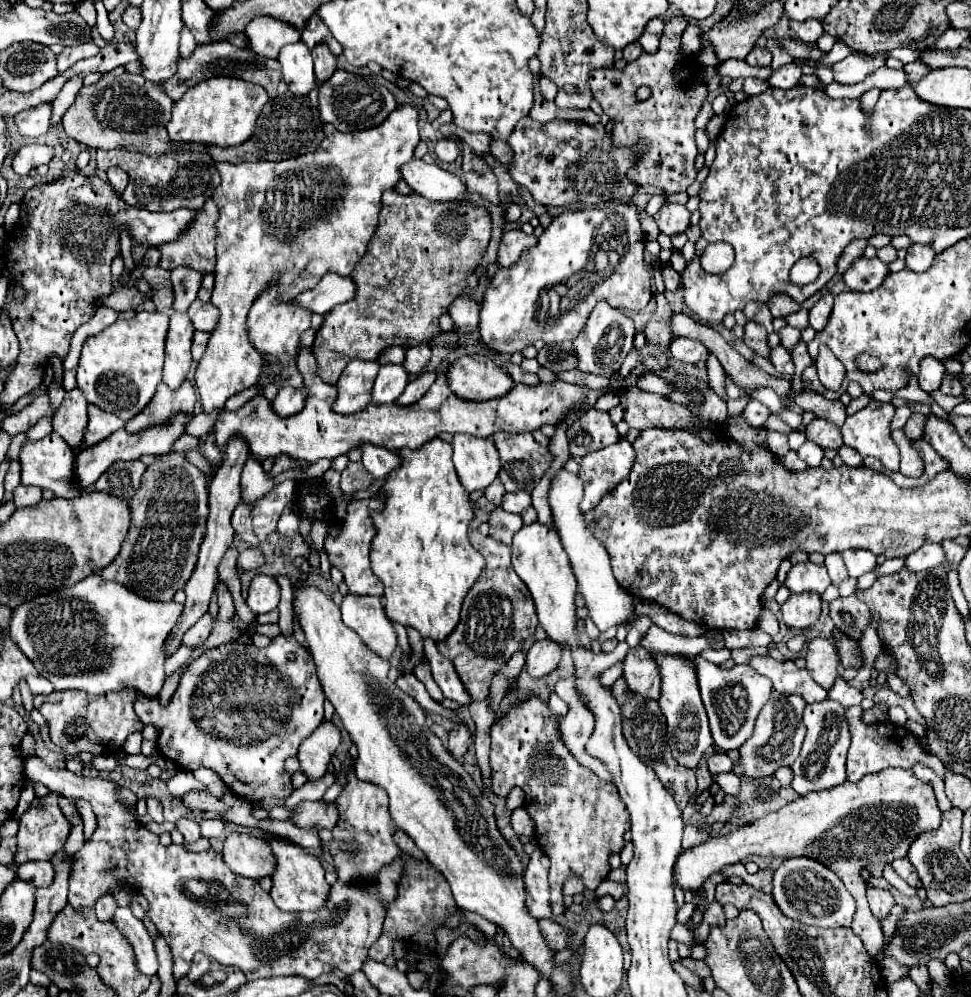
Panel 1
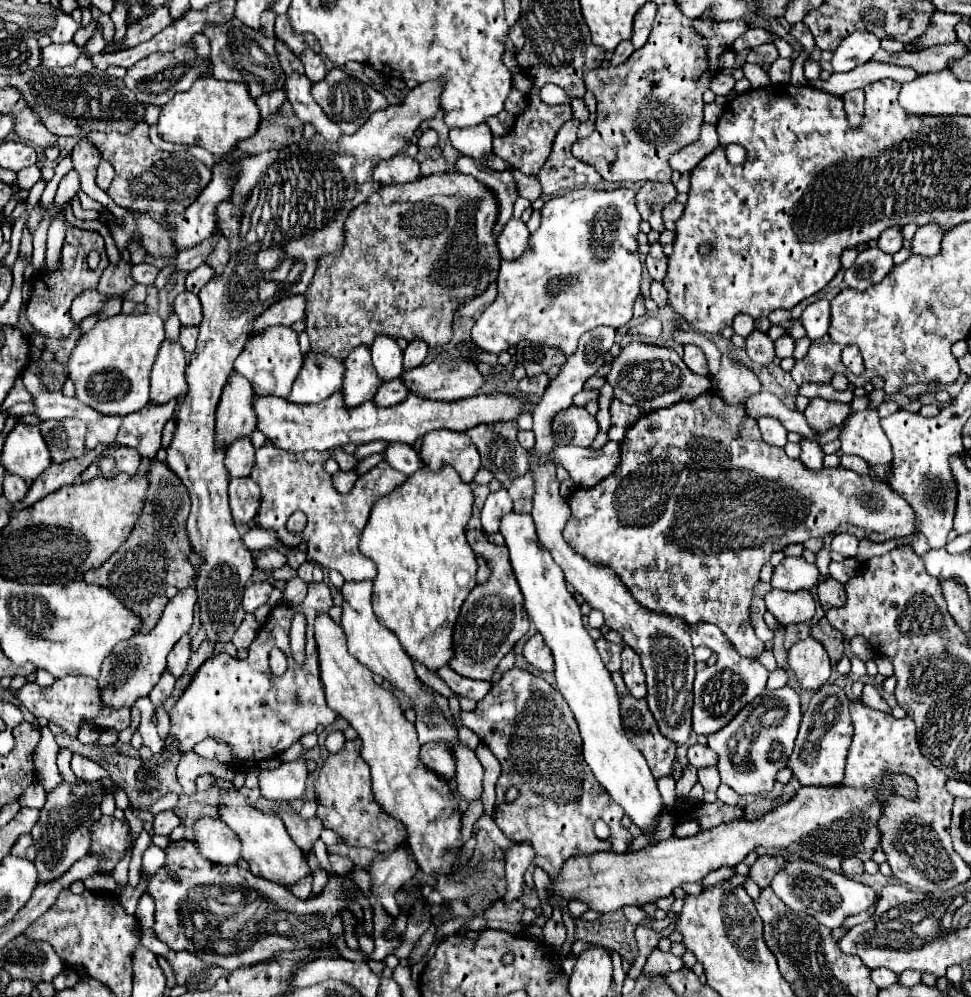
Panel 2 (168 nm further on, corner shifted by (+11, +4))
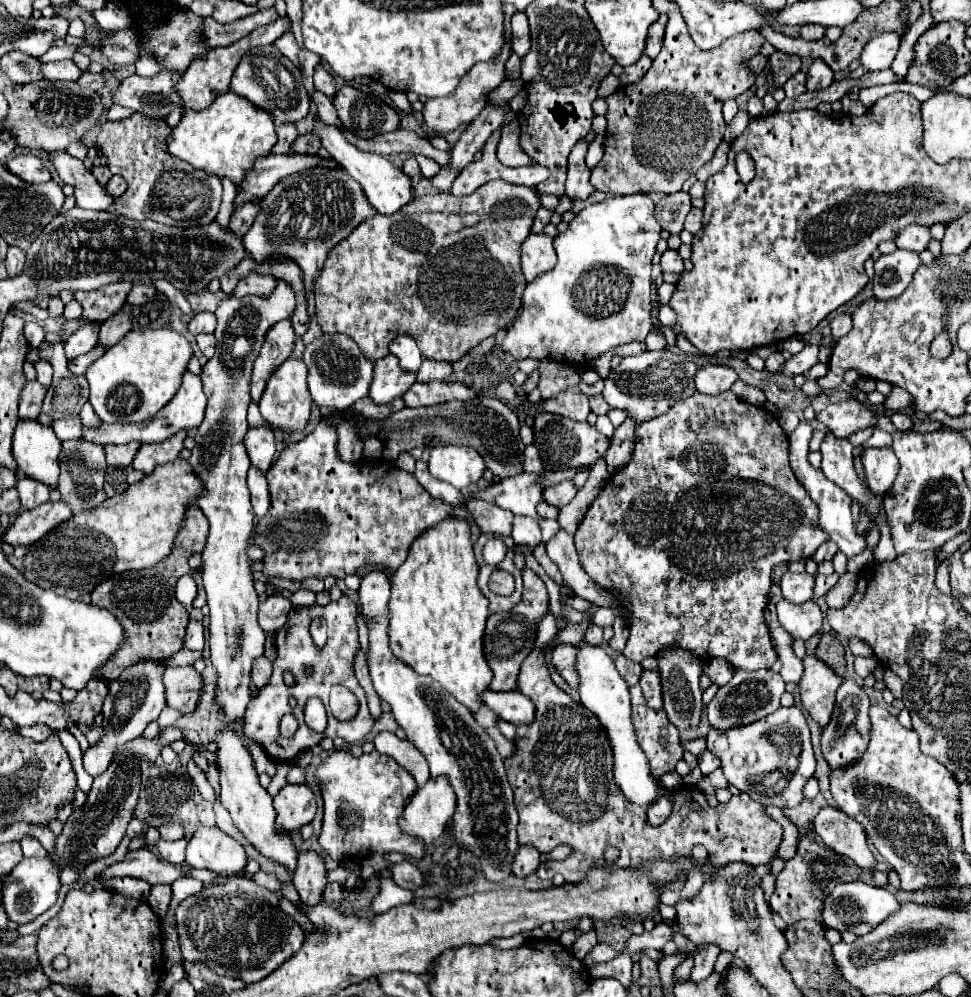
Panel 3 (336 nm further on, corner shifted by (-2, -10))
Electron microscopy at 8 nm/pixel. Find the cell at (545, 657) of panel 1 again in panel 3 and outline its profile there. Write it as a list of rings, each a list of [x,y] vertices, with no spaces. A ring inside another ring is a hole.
[[[558,645],[552,651],[552,663],[568,681],[568,685],[574,689],[580,685],[580,677],[576,675],[576,653],[578,653],[576,645]]]

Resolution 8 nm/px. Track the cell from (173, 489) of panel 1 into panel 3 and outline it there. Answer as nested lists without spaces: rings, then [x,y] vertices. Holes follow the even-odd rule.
[[[192,505],[188,509],[184,527],[180,529],[180,535],[172,549],[172,555],[168,559],[160,561],[152,569],[112,575],[110,579],[100,583],[90,593],[90,599],[92,599],[90,603],[96,607],[102,607],[102,609],[108,609],[120,621],[120,625],[124,627],[124,635],[126,635],[126,643],[120,645],[112,653],[112,657],[108,657],[108,661],[104,663],[104,667],[100,667],[100,671],[94,673],[96,679],[114,681],[130,665],[136,665],[136,663],[148,661],[148,659],[166,659],[182,649],[184,631],[188,625],[188,611],[184,609],[182,603],[178,603],[178,599],[174,595],[174,587],[176,587],[178,577],[188,573],[198,583],[198,599],[194,601],[194,607],[202,607],[206,603],[206,593],[204,593],[204,587],[200,581],[200,573],[196,573],[188,565],[190,555],[200,553],[206,545],[206,539],[208,539],[208,519],[196,505]]]

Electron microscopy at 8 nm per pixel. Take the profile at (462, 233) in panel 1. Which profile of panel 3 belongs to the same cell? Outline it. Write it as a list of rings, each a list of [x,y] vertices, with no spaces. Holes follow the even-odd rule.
[[[492,181],[492,183],[486,183],[484,187],[480,187],[480,191],[474,191],[472,195],[466,195],[466,197],[454,197],[450,193],[424,195],[424,197],[416,197],[410,203],[406,203],[406,207],[402,207],[398,213],[374,215],[372,219],[366,219],[344,241],[340,241],[336,247],[332,247],[332,251],[328,253],[328,259],[324,263],[322,275],[316,281],[316,291],[314,291],[316,317],[318,317],[322,331],[324,333],[340,331],[340,333],[350,335],[362,347],[364,355],[368,355],[372,361],[378,361],[384,355],[388,355],[388,343],[394,339],[394,335],[402,335],[402,333],[408,333],[412,337],[420,335],[420,351],[426,359],[450,361],[450,363],[458,361],[480,341],[484,341],[486,337],[494,337],[500,329],[508,329],[514,323],[514,319],[522,307],[522,293],[526,289],[526,279],[524,279],[522,267],[520,267],[520,245],[530,235],[532,223],[536,219],[536,211],[540,207],[542,207],[540,193],[536,189],[524,187],[524,185],[512,185],[512,183],[504,183],[504,181]]]

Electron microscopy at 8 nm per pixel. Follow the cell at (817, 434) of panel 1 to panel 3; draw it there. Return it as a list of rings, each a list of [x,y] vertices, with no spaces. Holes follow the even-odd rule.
[[[844,399],[838,403],[828,405],[822,413],[816,415],[836,437],[848,437],[860,429],[876,427],[878,417],[876,413],[858,399]]]

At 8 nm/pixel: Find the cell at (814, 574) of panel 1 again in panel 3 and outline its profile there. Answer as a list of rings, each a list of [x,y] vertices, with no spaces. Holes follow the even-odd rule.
[[[784,573],[782,581],[782,595],[790,603],[804,603],[812,599],[812,589],[814,589],[814,577],[808,573]]]

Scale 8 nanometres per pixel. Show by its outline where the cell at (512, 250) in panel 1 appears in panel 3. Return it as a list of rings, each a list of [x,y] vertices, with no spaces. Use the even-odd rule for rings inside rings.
[[[540,233],[540,235],[528,235],[528,239],[522,243],[522,271],[528,283],[532,283],[540,273],[550,271],[556,265],[556,251],[552,245],[552,237]]]

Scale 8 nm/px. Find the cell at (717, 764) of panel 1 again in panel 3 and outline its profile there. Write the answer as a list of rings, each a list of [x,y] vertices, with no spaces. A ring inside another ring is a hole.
[[[704,749],[700,755],[698,755],[698,767],[702,771],[702,775],[710,775],[714,769],[720,767],[720,759],[716,755],[712,755],[708,749]]]

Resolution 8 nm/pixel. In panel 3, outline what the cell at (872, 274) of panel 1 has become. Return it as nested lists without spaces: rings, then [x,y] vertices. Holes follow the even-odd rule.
[[[896,249],[894,253],[880,255],[880,259],[876,261],[874,275],[874,297],[876,299],[898,297],[910,285],[918,265],[920,257],[914,251]]]

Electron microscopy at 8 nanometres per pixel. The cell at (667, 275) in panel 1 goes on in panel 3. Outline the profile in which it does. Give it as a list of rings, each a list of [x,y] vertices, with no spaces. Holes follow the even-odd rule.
[[[666,249],[666,251],[662,253],[660,267],[662,267],[664,273],[682,273],[682,269],[684,269],[684,265],[682,265],[682,257],[678,255],[678,251]]]

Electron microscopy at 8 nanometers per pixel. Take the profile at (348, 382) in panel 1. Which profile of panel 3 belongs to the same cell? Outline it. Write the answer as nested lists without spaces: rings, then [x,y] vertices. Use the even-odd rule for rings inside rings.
[[[386,355],[376,361],[374,381],[370,387],[370,399],[376,405],[390,403],[396,397],[402,397],[416,381],[416,373],[404,371],[394,355]]]

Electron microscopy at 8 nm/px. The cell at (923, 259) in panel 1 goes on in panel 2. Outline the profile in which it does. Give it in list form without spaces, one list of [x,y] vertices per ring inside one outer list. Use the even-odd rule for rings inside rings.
[[[935,225],[919,227],[911,241],[911,253],[923,255],[923,257],[935,257],[941,249],[941,237],[943,237],[943,233],[939,233],[939,229],[935,229]]]

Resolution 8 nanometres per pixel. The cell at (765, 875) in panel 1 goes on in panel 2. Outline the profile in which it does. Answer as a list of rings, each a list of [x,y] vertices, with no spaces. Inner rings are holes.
[[[761,855],[753,867],[749,869],[749,877],[759,885],[759,887],[767,887],[771,883],[771,879],[775,877],[775,873],[785,865],[787,861],[783,857],[773,857],[773,855]]]

